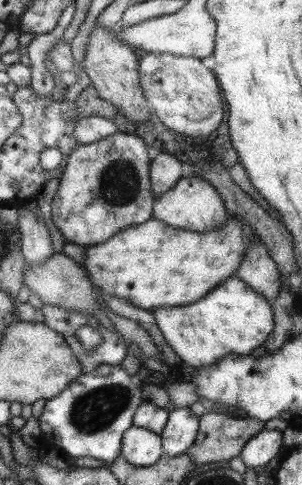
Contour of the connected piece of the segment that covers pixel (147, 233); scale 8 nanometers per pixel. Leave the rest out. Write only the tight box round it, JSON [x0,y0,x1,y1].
[83,217,254,311]

